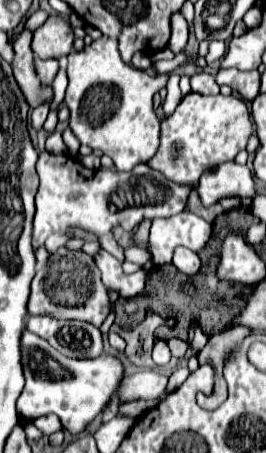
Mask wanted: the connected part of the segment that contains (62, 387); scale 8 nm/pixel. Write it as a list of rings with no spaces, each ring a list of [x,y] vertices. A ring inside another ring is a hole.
[[[30,331],[22,335],[22,365],[26,385],[18,397],[20,417],[36,419],[54,413],[72,435],[80,435],[96,415],[104,413],[108,403],[118,397],[124,379],[124,365],[118,357],[100,355],[96,359],[70,359]]]

